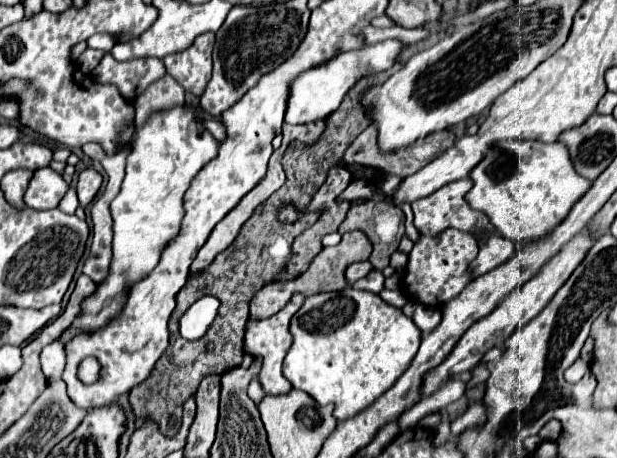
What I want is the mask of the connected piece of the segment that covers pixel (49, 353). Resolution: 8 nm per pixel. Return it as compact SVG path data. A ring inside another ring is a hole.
M61 341L51 343L41 351L41 365L47 379L59 379L65 369L65 347Z

